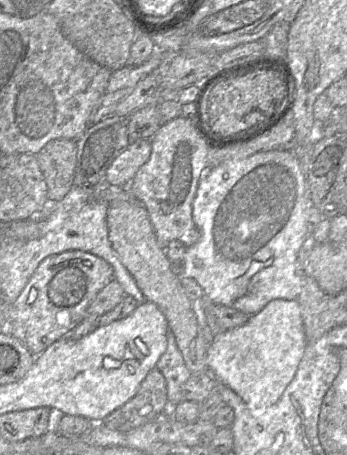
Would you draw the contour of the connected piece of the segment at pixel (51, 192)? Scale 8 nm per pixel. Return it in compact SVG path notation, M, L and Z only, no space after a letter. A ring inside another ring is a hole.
M53 139L36 154L40 170L45 178L49 202L61 201L74 185L77 143L73 139Z

